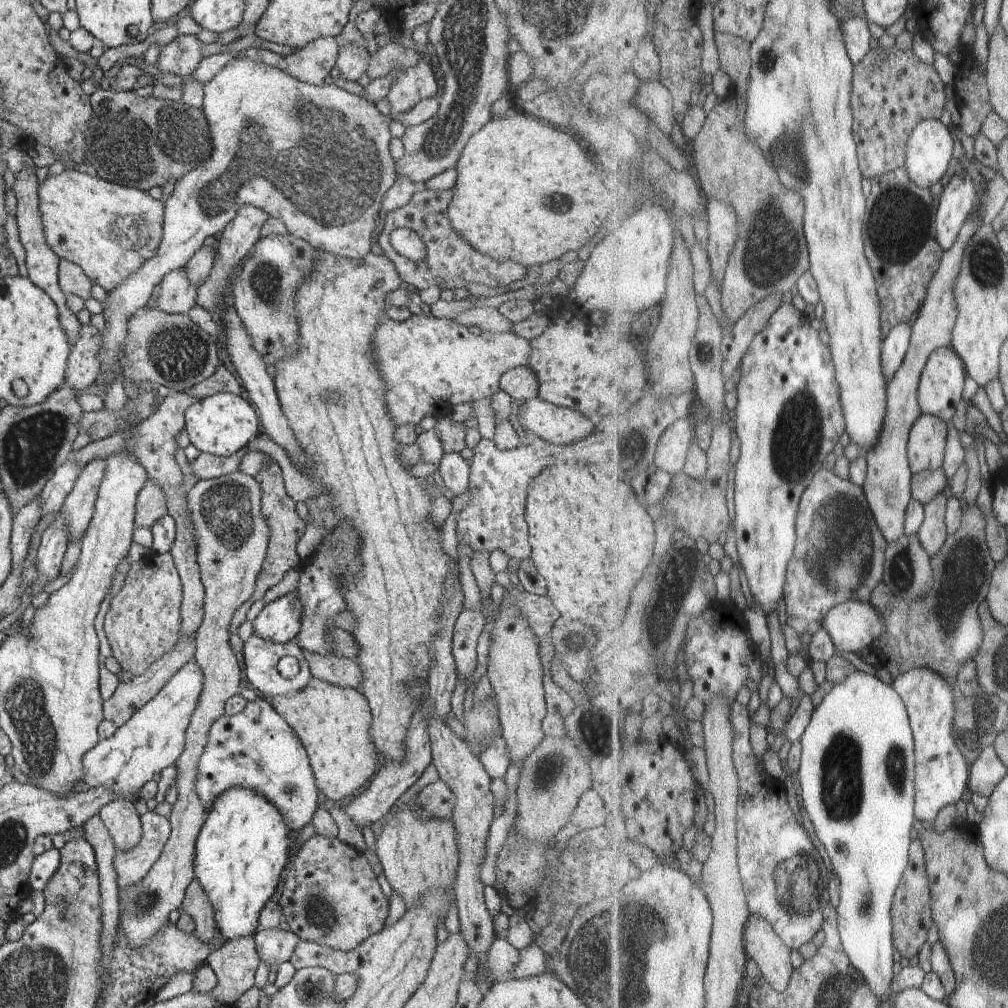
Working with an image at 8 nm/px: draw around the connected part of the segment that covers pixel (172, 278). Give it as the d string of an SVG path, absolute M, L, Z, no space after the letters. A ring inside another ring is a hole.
M187 268L180 270L170 272L161 281L156 308L186 315L197 304L197 290L187 280Z

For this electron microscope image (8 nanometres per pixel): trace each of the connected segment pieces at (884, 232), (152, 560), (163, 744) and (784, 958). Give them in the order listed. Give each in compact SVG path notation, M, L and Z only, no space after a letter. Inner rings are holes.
M908 166L900 167L898 170L892 171L888 174L883 174L882 176L876 177L872 180L872 193L869 196L869 212L866 214L867 228L865 229L865 238L867 240L867 255L871 258L872 266L875 268L875 273L878 278L878 285L880 294L883 298L883 334L888 338L889 334L902 323L913 323L916 319L916 314L921 313L922 308L925 306L927 299L929 298L929 291L931 288L931 283L934 278L938 275L938 272L943 266L943 261L947 252L943 248L941 241L939 240L939 231L937 230L937 217L939 214L939 201L934 197L934 192L930 190L929 187L919 186L915 181L913 181L911 176L911 171Z
M151 550L141 560L131 565L124 587L111 601L103 619L103 632L122 670L140 677L154 662L169 654L176 647L181 636L181 603L183 600L181 589L181 579L173 557L169 553L157 554Z
M194 659L184 664L152 700L142 706L128 722L117 728L111 738L99 741L98 745L94 746L82 758L84 777L81 782L89 786L90 789L104 787L116 793L120 799L134 800L138 798L138 792L146 782L153 781L156 774L162 773L162 770L171 765L174 766L182 755L185 748L185 733L191 722L192 714L198 707L203 683L203 671Z
M760 912L753 913L747 938L748 952L760 963L763 974L778 991L787 991L797 969L793 961L794 949Z

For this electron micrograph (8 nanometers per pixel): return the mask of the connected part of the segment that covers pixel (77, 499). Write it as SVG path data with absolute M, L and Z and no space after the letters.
M93 459L86 463L72 492L62 504L61 512L69 522L69 542L82 539L89 527L105 469L104 459Z

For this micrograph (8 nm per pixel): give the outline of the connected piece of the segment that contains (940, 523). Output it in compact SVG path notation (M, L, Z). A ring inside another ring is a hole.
M940 494L935 501L927 505L927 519L919 532L923 545L927 547L932 556L937 555L951 535L947 515L950 511L946 494Z

